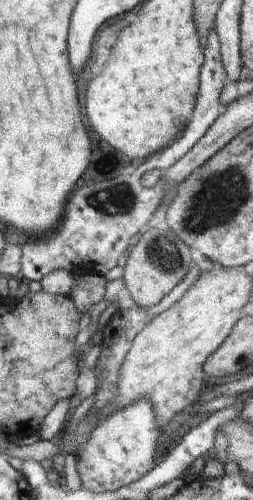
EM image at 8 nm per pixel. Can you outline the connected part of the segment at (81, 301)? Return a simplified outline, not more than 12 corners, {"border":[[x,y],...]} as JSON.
{"border":[[81,274],[71,291],[79,314],[103,300],[104,276]]}

